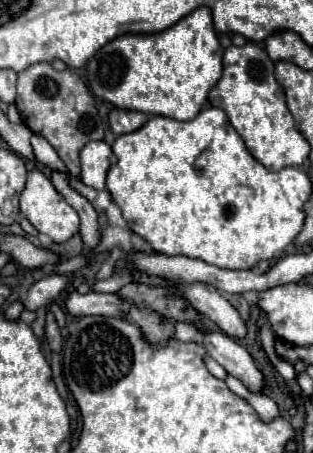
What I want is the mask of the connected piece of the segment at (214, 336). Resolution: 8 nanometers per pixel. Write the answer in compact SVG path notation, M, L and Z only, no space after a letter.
M179 323L175 329L175 339L177 341L199 341L205 345L207 353L233 377L237 377L249 391L261 393L263 387L267 385L263 373L255 367L251 355L247 349L243 349L235 339L229 335L223 335L221 331L211 333L211 331L201 331L193 325Z

